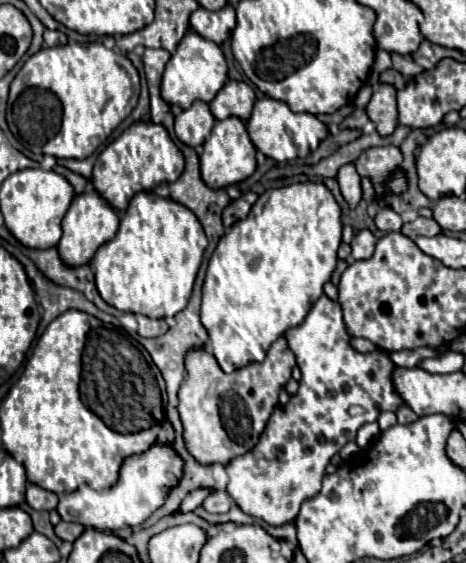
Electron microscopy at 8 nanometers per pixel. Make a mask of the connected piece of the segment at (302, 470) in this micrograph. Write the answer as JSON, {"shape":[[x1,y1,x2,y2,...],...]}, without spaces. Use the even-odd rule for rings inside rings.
{"shape":[[321,295,315,301,305,321,299,327,289,329,285,333,285,339,289,343,289,349,297,357,297,365,301,369,299,391,289,399,285,407,281,405,275,407,255,449,241,457,235,457,227,465,227,475,229,475,227,493,243,509,243,513,263,519,273,527,295,521,301,503,317,495,317,491,321,489,321,479,325,475,325,467,329,465,331,457,339,453,345,443,355,439,355,433,359,431,361,425,377,421,377,417,383,411,397,411,401,405,405,405,391,381,395,363,391,361,389,353,383,349,379,351,375,349,371,353,355,351,349,343,351,335,347,333,347,327,343,323,341,305,337,301,331,301,327,295]]}

